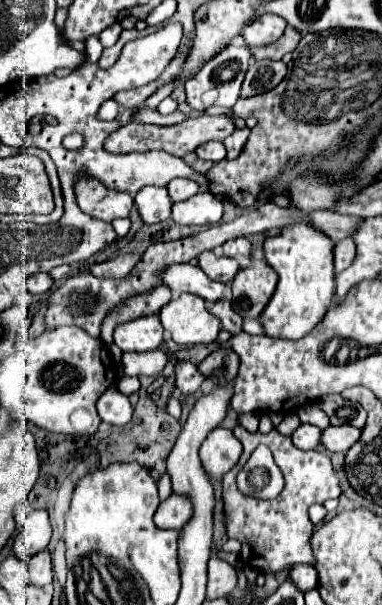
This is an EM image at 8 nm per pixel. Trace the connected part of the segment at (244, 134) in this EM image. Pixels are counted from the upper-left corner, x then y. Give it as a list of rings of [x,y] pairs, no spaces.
[[[237,129],[233,135],[229,135],[224,139],[224,146],[227,151],[227,161],[233,161],[235,157],[239,157],[241,155],[241,151],[243,151],[243,147],[245,147],[245,143],[247,143],[247,139],[249,139],[250,129]]]

